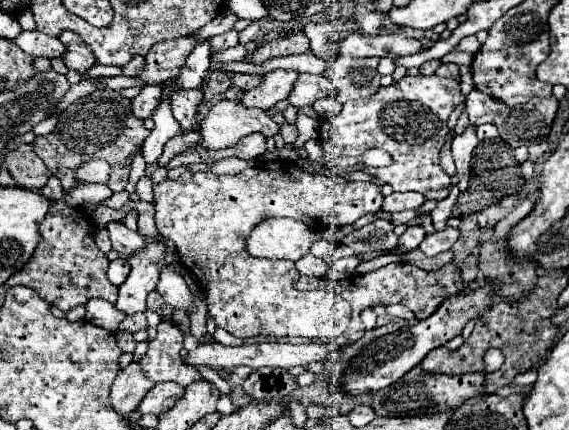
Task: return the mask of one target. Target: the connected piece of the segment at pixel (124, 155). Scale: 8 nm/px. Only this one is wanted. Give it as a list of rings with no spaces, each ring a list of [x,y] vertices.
[[[98,89],[88,97],[80,97],[66,111],[62,111],[56,129],[44,137],[34,139],[34,151],[52,171],[52,175],[60,179],[64,191],[74,189],[74,169],[78,165],[90,159],[108,161],[112,167],[108,187],[116,193],[124,191],[130,175],[132,157],[142,149],[148,133],[150,131],[144,127],[144,121],[132,115],[130,99],[110,89]]]

